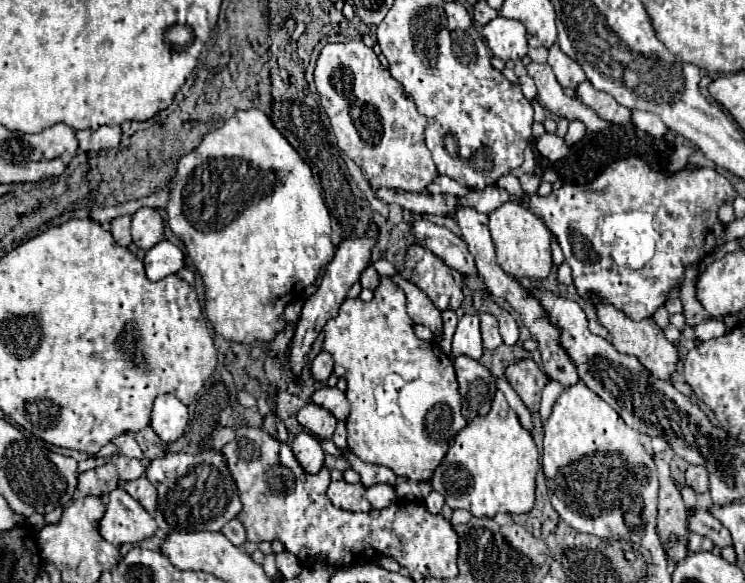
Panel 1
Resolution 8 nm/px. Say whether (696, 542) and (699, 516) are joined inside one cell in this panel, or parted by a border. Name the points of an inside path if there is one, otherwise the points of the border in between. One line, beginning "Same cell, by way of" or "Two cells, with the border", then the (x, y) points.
Two cells, with the border (688, 532), (698, 533), (698, 535), (707, 537), (715, 546)

